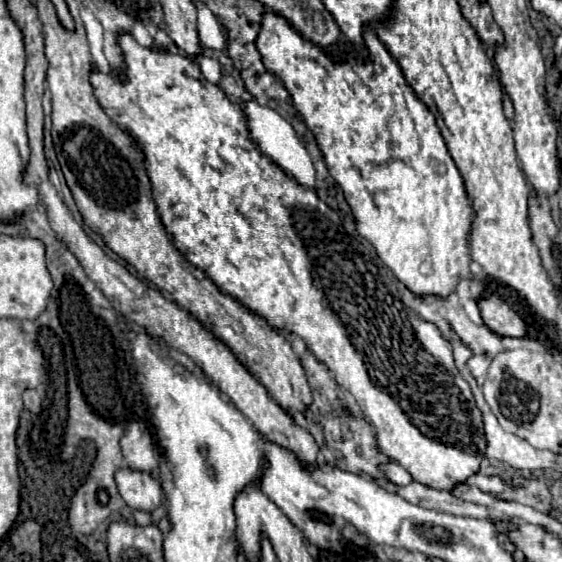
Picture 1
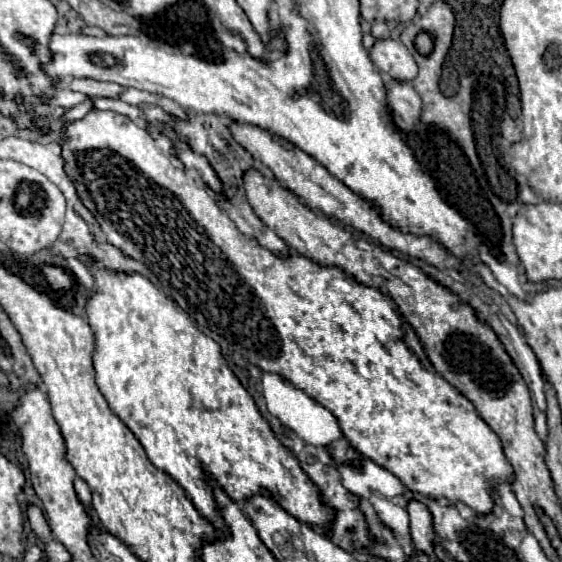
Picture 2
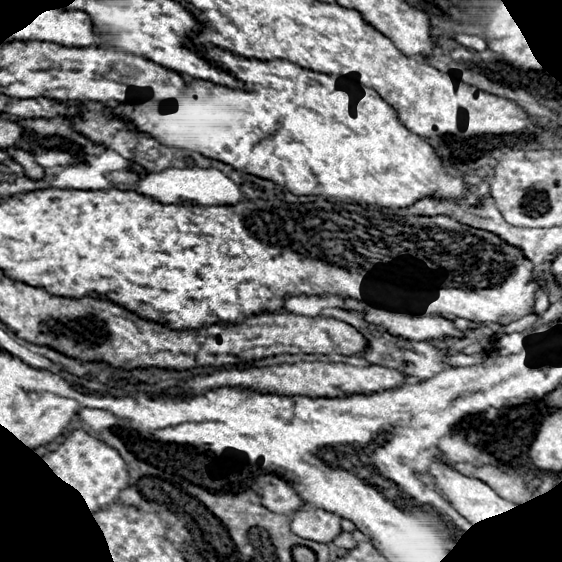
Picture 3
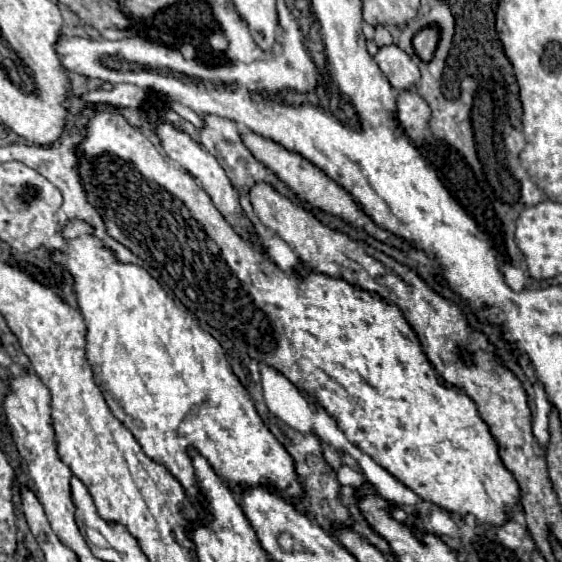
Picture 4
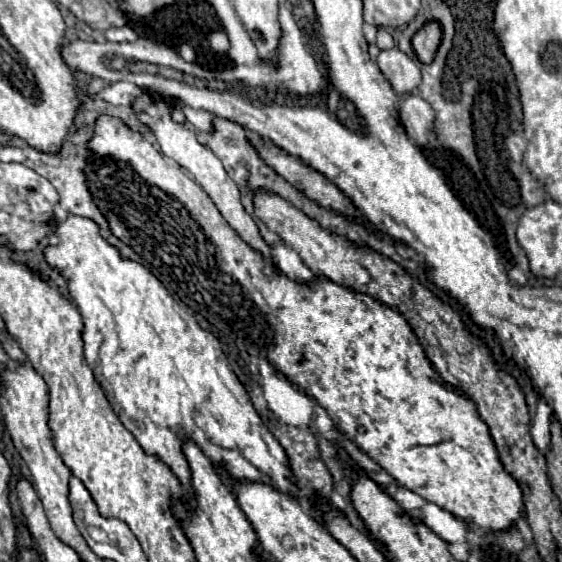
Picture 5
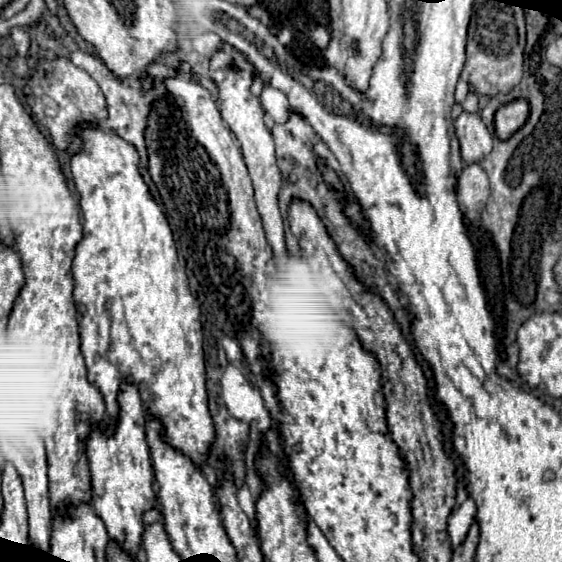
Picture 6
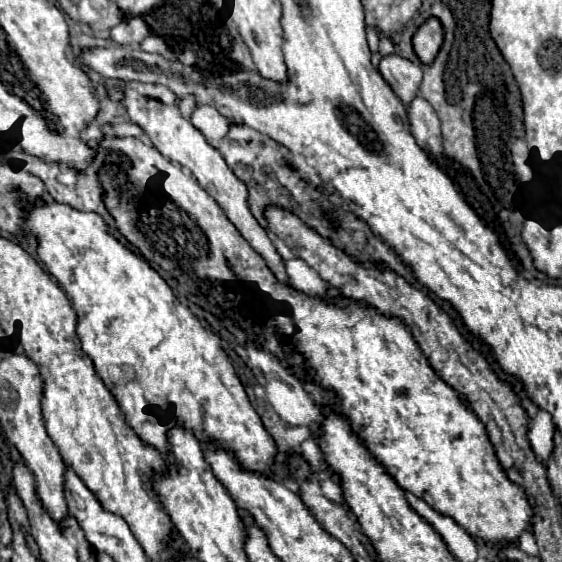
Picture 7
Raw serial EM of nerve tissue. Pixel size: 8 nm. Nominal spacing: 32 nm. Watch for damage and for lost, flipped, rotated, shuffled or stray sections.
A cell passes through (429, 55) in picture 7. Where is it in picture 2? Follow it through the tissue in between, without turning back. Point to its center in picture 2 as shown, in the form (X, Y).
(424, 43)

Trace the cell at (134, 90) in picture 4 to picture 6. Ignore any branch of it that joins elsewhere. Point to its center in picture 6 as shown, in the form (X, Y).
(206, 44)

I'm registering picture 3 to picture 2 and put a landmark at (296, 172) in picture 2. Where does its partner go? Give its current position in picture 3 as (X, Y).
(333, 378)

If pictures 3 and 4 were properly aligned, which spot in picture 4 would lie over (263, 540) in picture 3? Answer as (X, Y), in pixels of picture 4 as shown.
(447, 81)

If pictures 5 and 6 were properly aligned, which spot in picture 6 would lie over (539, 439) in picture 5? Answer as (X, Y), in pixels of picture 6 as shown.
(455, 528)

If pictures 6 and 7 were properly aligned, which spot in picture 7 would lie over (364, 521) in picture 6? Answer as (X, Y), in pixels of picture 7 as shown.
(452, 469)

